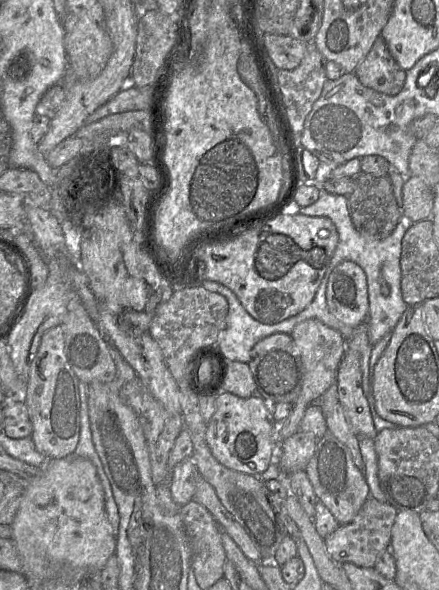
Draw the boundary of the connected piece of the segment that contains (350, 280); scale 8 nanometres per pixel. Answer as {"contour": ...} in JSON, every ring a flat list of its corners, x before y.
{"contour":[[345,260,331,272,326,288,329,312,341,323,358,327,369,313,367,277,355,262]]}

